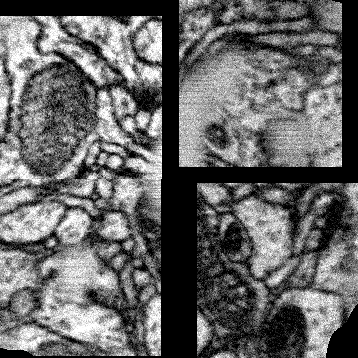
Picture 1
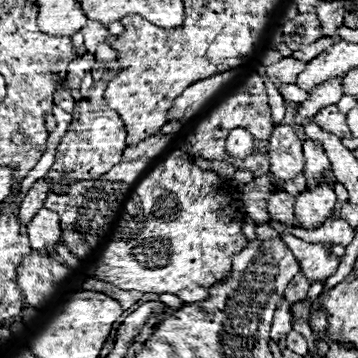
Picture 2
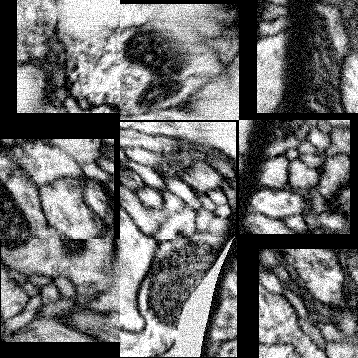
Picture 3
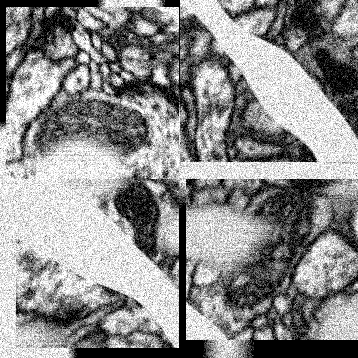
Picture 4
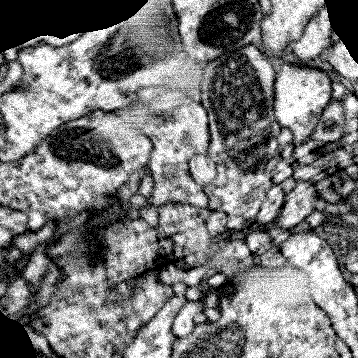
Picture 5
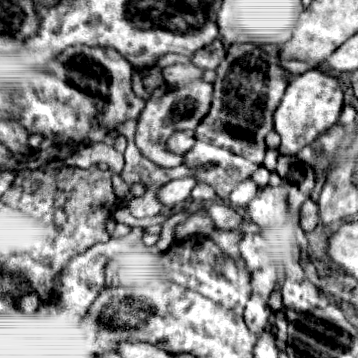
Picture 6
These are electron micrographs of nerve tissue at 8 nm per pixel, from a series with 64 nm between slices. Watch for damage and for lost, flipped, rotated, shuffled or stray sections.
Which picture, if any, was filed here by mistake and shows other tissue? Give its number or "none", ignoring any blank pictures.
2

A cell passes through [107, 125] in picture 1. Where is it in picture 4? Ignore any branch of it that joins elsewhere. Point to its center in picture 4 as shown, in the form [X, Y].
[79, 81]

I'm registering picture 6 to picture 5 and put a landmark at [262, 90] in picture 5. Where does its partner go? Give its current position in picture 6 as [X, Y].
[273, 87]

